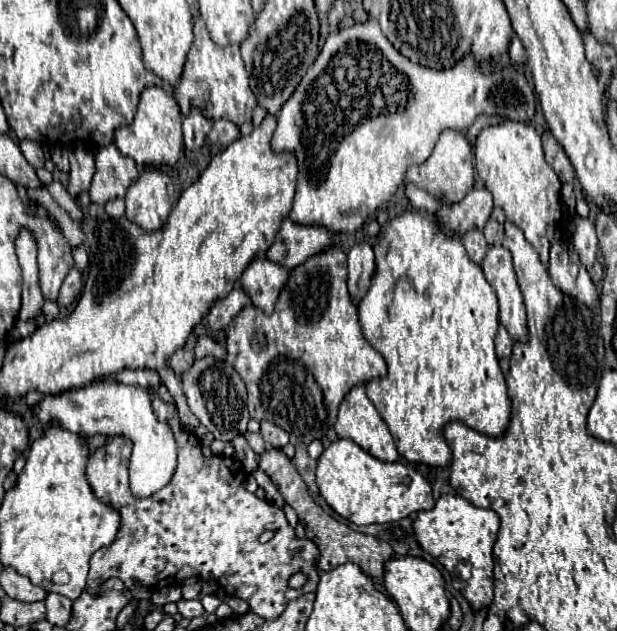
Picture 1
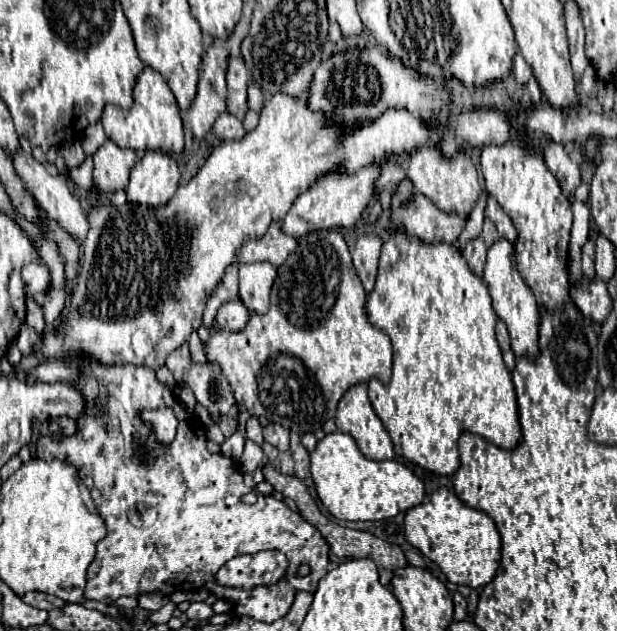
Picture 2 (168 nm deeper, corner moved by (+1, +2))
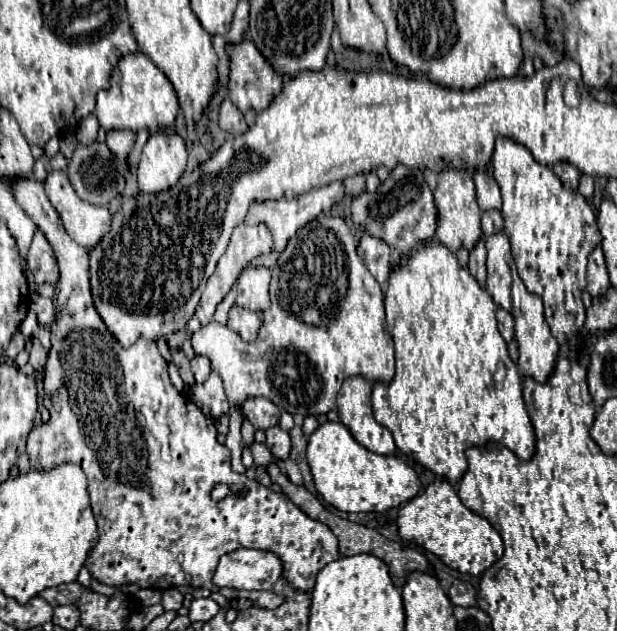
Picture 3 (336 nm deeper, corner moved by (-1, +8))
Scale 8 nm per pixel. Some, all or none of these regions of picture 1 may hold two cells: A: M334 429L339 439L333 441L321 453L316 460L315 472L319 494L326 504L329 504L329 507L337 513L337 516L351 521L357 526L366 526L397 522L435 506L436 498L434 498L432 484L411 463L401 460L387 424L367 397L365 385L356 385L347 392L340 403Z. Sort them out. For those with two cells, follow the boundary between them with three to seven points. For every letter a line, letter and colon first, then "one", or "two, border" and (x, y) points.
A: two, border (339, 438), (350, 438), (364, 450), (381, 460), (401, 460)

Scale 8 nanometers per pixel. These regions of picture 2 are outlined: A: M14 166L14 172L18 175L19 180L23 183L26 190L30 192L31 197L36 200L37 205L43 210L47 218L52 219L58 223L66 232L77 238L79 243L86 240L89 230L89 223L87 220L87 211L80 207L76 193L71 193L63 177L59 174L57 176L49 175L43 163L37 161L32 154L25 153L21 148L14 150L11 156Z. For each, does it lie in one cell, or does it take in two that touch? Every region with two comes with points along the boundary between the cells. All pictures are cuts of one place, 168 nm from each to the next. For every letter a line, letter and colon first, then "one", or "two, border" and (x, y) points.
A: one

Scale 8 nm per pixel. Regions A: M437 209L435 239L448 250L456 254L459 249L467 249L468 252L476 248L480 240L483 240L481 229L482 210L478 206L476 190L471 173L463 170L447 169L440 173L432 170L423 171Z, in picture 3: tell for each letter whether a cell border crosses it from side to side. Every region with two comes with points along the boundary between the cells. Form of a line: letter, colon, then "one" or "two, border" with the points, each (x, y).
A: one

